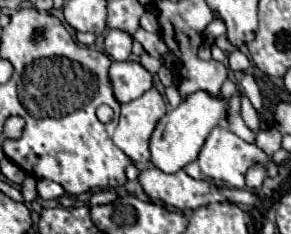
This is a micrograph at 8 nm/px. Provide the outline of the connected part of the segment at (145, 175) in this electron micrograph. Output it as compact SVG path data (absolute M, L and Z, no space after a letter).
M152 167L152 169L144 169L138 175L138 183L144 189L144 193L150 197L150 201L154 203L162 203L166 207L178 209L178 211L188 211L188 209L198 209L202 205L210 205L210 203L230 201L230 203L246 203L252 205L256 201L256 197L248 191L240 191L240 189L222 189L216 187L214 183L202 181L202 179L192 179L190 175L186 175L184 171L178 171L176 175L164 175L160 169Z

